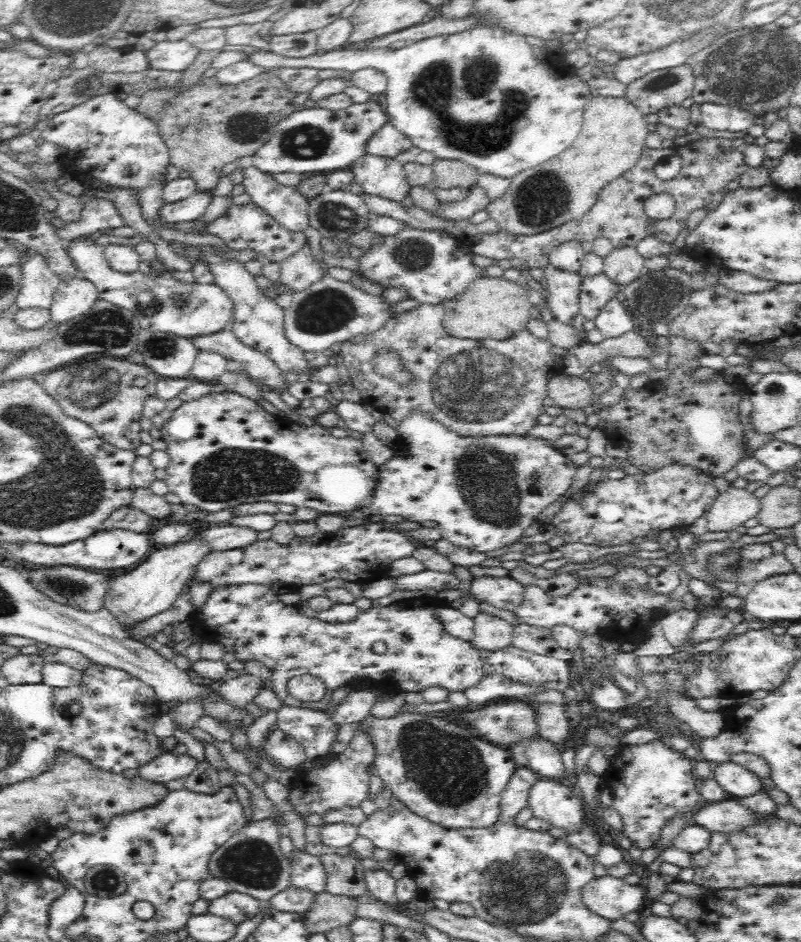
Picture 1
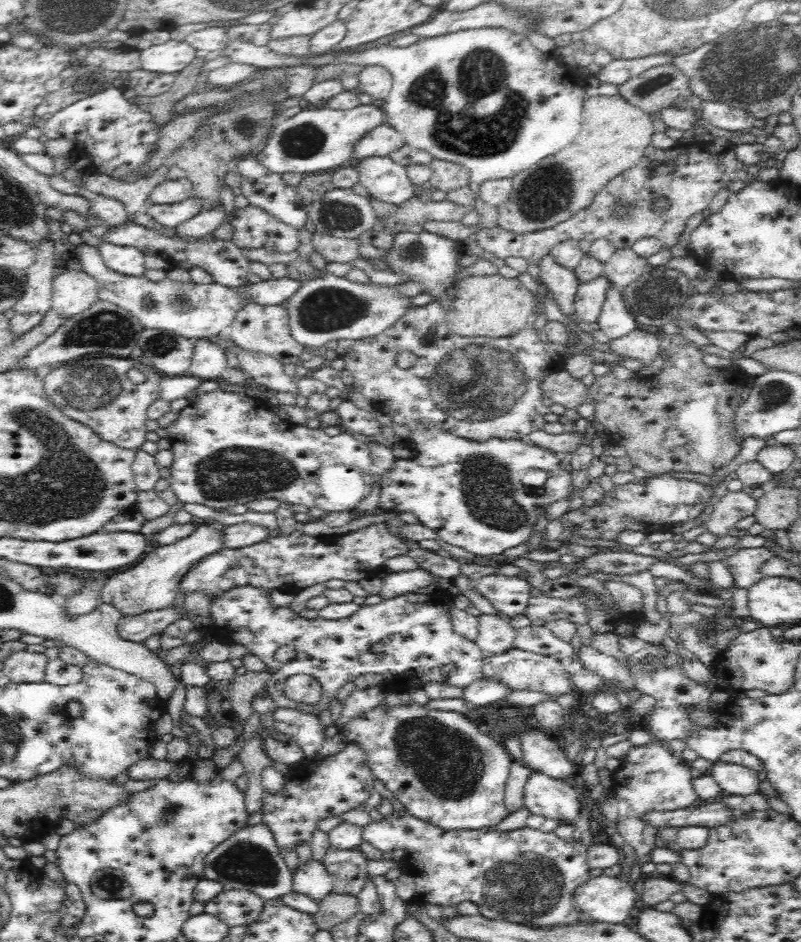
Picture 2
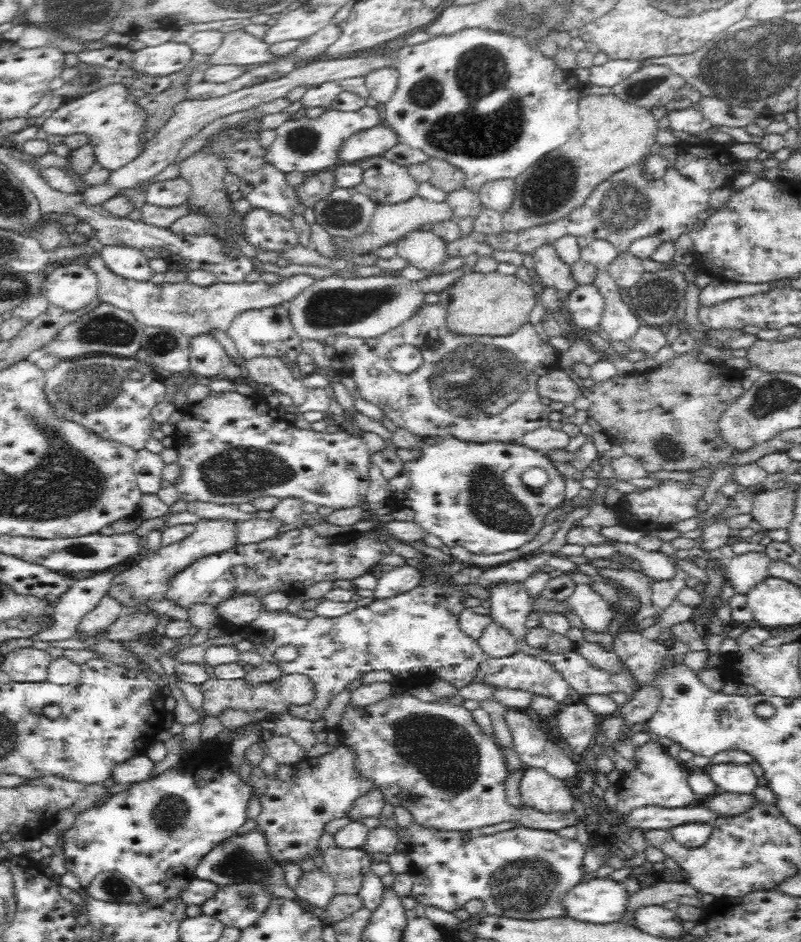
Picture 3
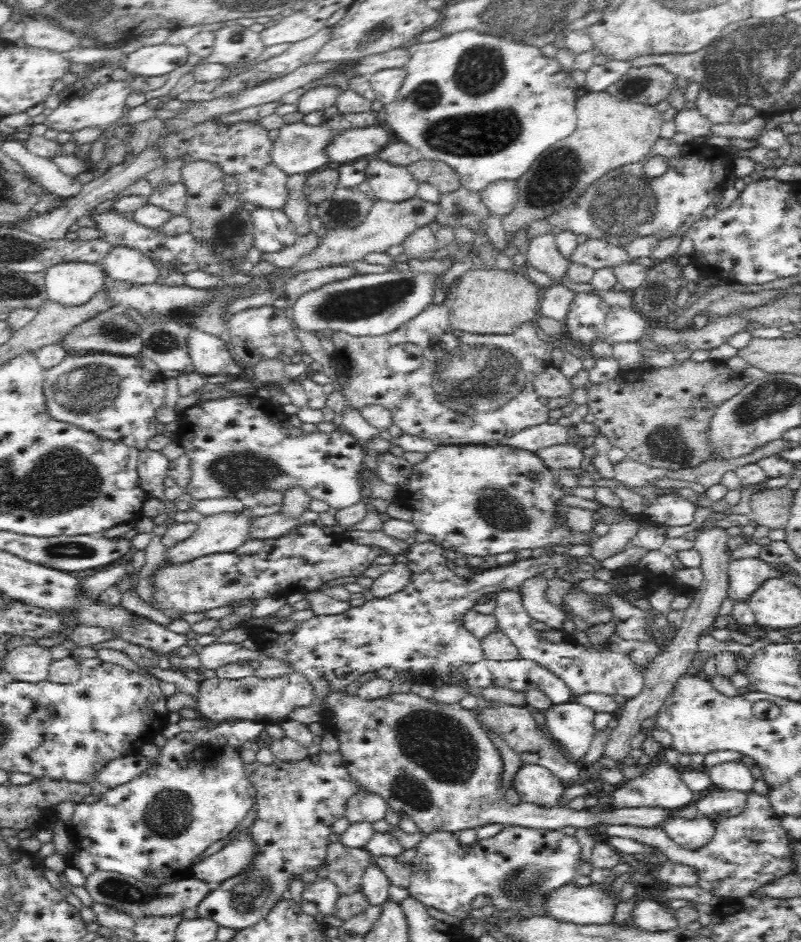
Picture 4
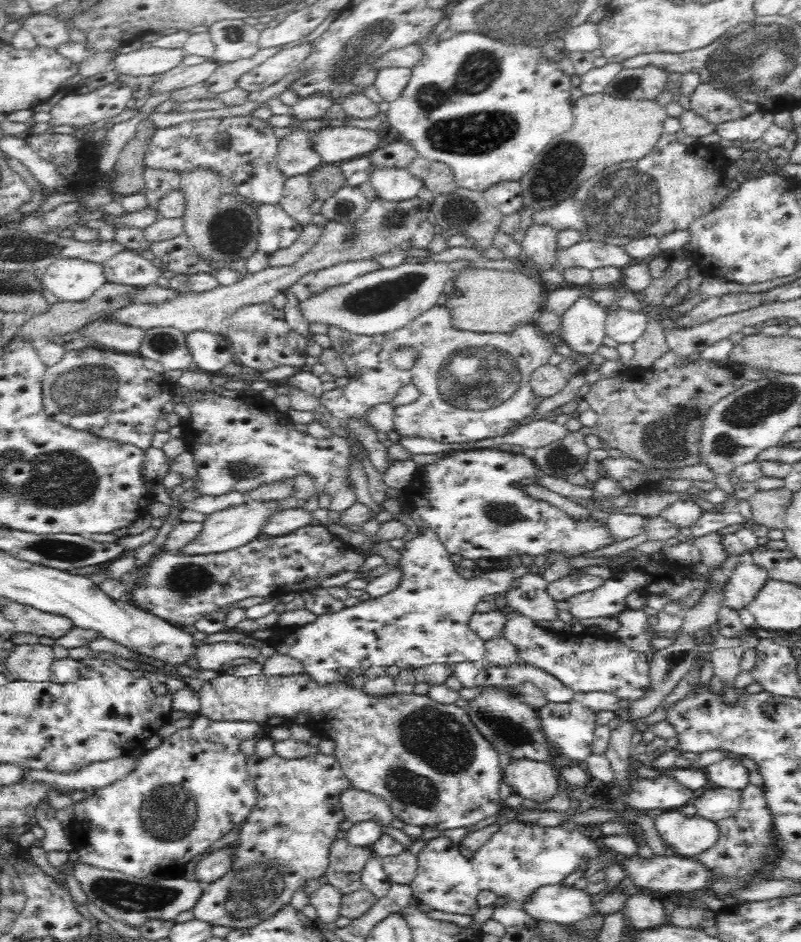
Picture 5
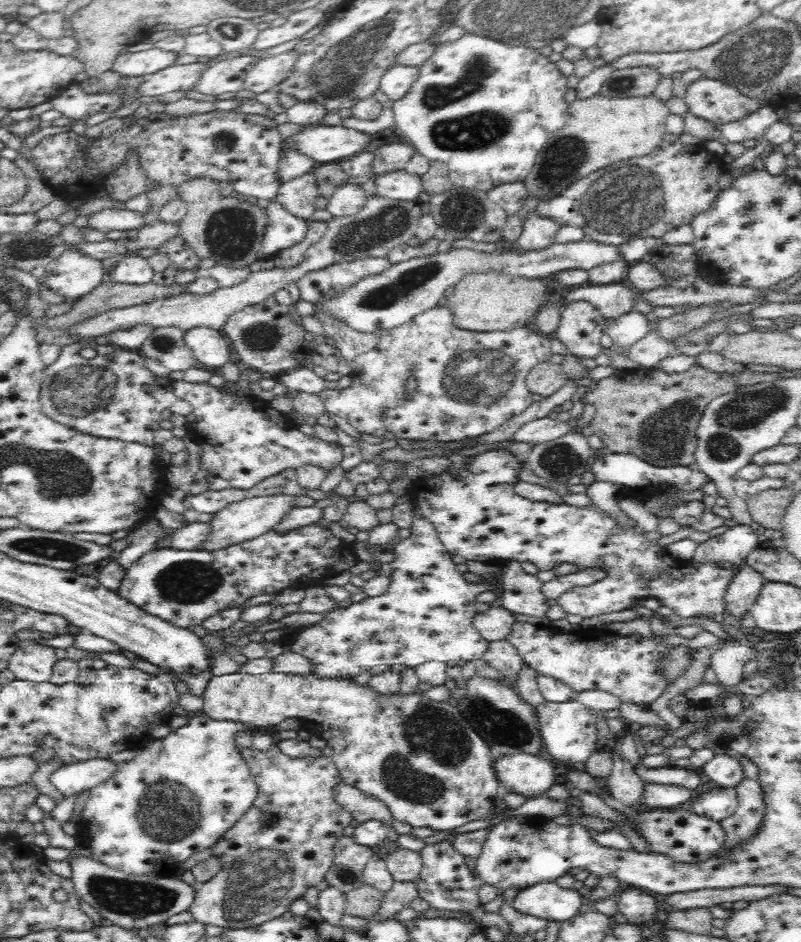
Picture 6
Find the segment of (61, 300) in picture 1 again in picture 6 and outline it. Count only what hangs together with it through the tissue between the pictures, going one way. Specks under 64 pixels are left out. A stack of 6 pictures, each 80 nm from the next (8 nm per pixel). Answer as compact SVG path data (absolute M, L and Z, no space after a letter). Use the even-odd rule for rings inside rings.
M68 250L48 264L44 278L57 295L78 300L98 288L106 280L106 272L102 262Z

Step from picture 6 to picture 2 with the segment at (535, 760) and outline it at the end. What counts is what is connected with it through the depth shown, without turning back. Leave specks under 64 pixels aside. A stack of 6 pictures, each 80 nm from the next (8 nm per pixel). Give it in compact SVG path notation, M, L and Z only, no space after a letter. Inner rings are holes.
M534 773L524 788L524 803L532 815L572 825L579 819L585 799L579 788L546 774Z

